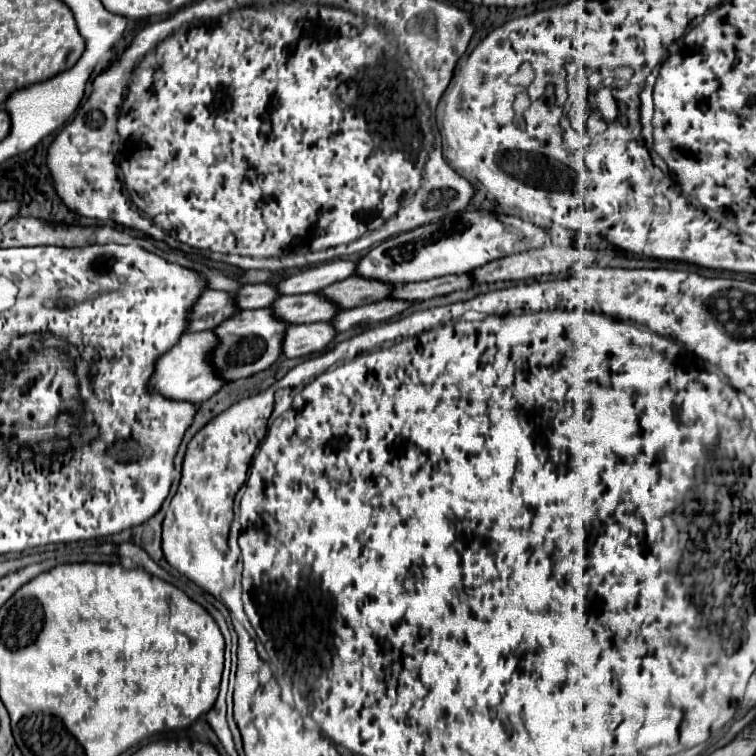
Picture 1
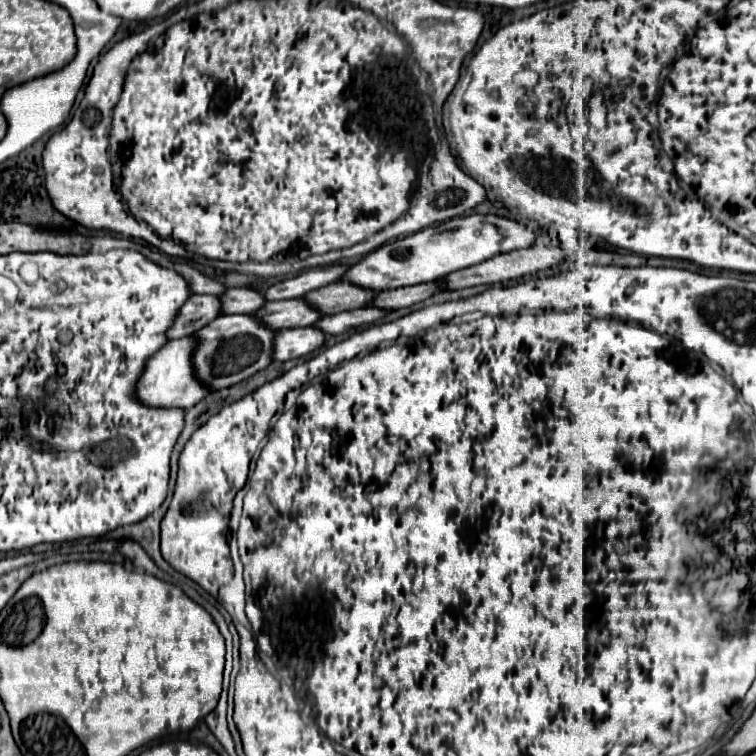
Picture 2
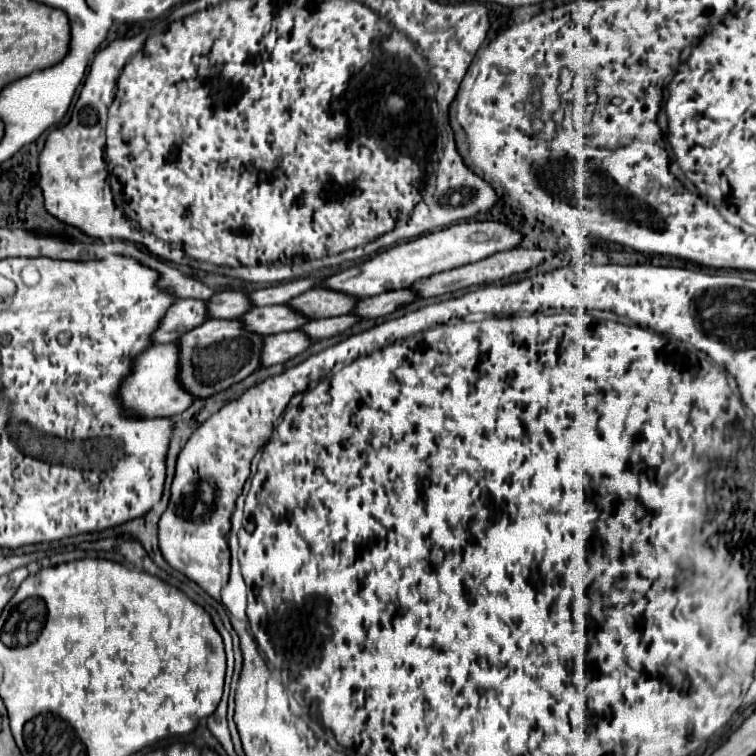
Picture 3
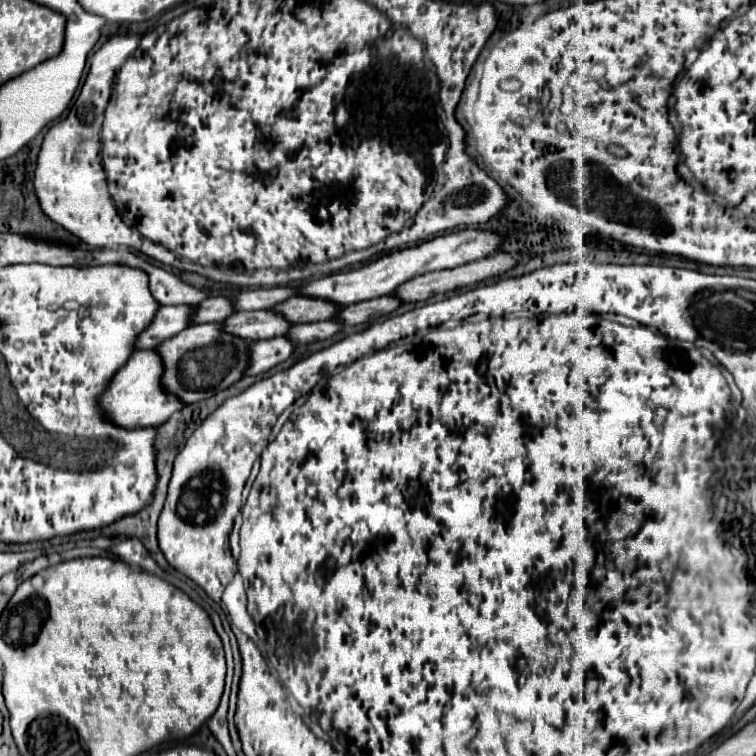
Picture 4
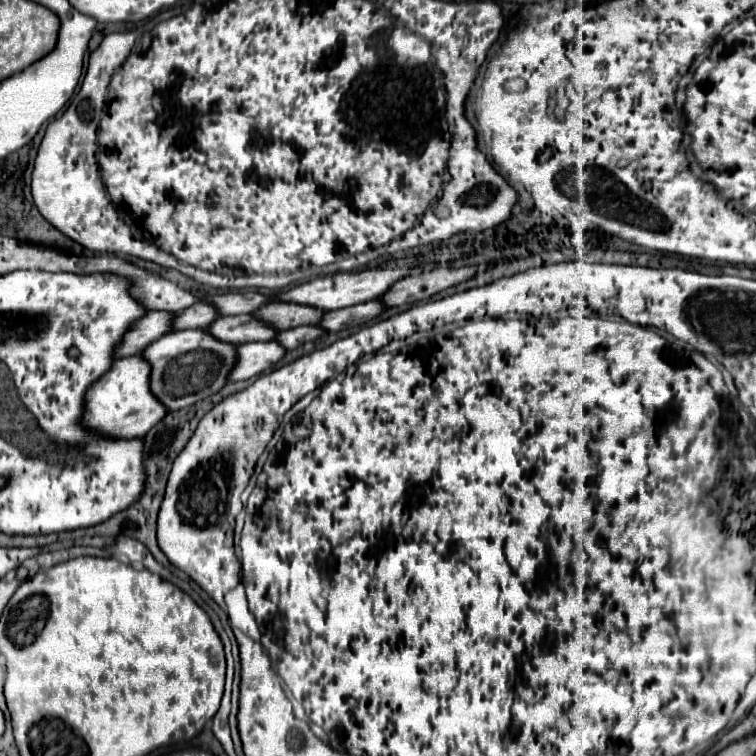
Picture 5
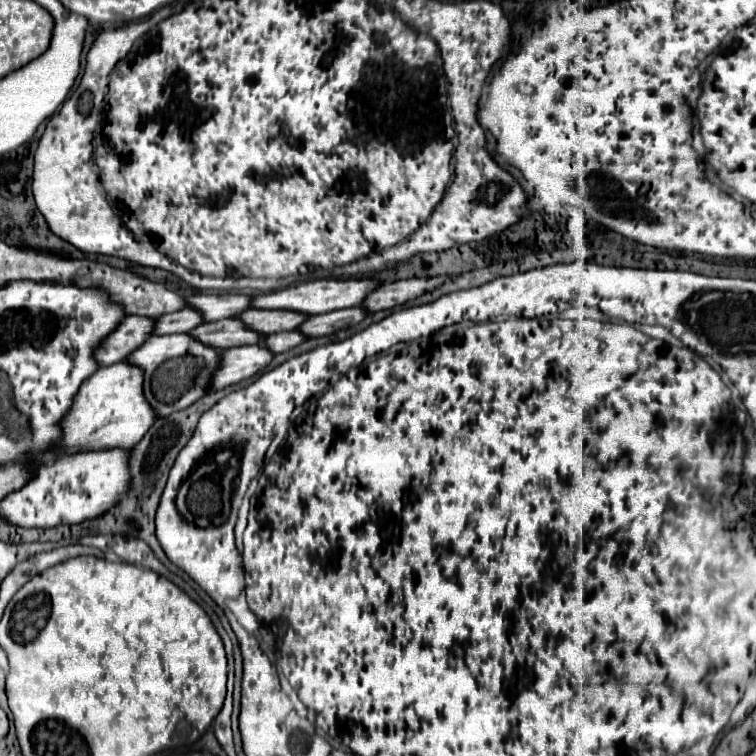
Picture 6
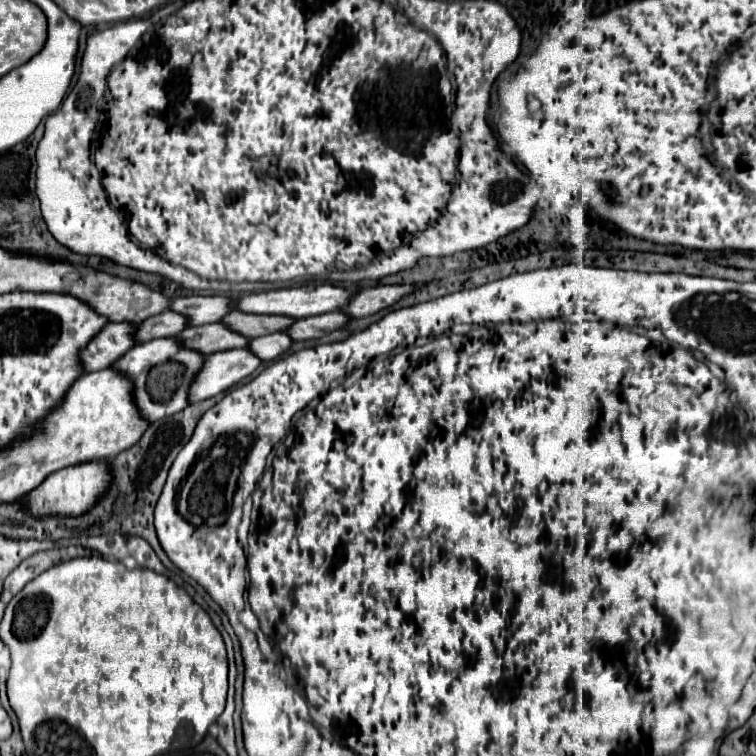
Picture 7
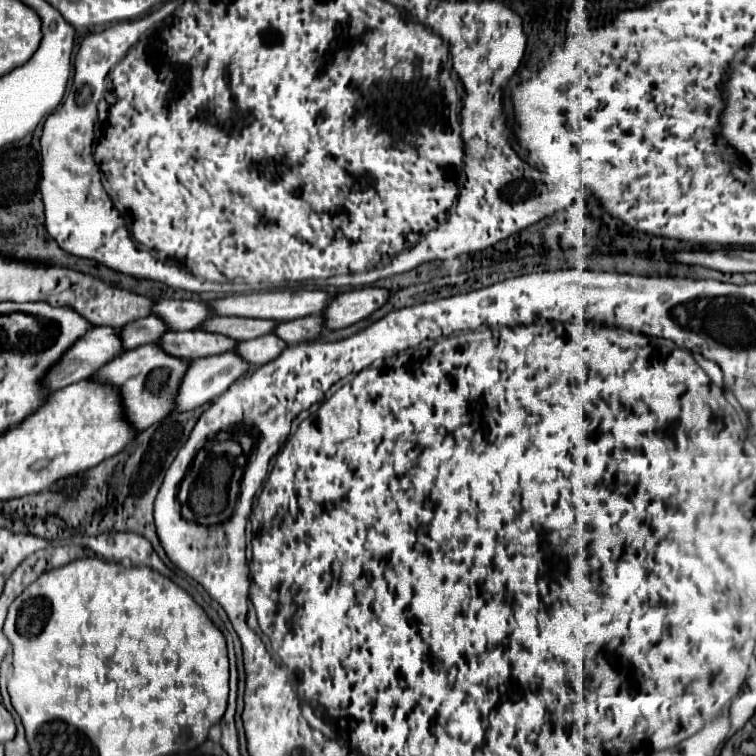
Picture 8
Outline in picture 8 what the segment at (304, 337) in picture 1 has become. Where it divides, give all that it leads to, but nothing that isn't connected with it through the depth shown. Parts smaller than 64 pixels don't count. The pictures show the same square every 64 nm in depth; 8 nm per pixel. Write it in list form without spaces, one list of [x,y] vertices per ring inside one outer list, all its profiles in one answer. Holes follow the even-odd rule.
[[[224,352],[208,358],[198,358],[188,364],[182,386],[174,398],[174,412],[194,410],[224,394],[230,382],[238,380],[248,370],[248,364],[234,352]]]

